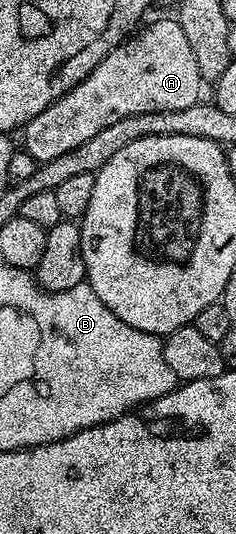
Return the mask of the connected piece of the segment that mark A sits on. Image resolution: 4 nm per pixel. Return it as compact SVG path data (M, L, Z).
M172 16L147 25L112 49L83 83L27 122L23 127L23 145L37 162L56 159L71 151L71 147L87 143L91 135L99 135L103 127L111 127L111 123L119 123L119 119L127 115L139 115L143 111L179 111L179 107L191 107L202 100L199 63L195 63L183 27L179 27Z

